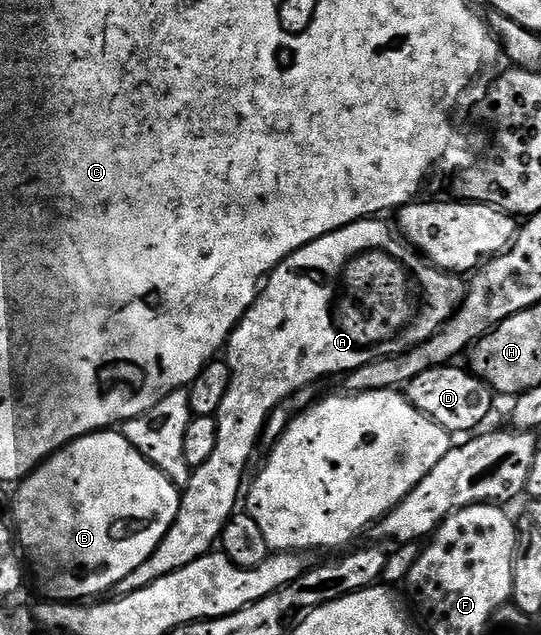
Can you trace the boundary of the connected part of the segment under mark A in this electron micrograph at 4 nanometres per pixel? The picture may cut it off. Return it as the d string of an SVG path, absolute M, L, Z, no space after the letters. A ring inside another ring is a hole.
M376 217L360 218L327 236L319 236L319 240L311 240L311 244L287 256L265 279L255 304L251 304L249 311L239 320L227 343L231 384L215 415L219 441L215 443L207 464L196 467L189 482L181 490L179 516L175 516L175 524L171 524L167 536L163 536L159 548L151 552L148 560L139 564L139 568L135 568L131 576L123 576L123 580L119 580L115 588L116 597L122 598L131 592L139 592L139 588L155 584L159 576L171 576L171 572L179 572L179 568L195 564L195 560L210 553L218 545L223 528L238 509L237 497L240 494L242 497L243 487L246 485L245 473L248 472L249 461L257 450L257 441L262 441L267 420L279 403L304 386L320 383L320 378L325 378L328 374L345 376L371 360L384 358L386 354L396 354L395 336L403 336L405 350L407 340L428 339L423 314L423 284L427 286L427 290L431 290L431 272L421 264L413 270L409 262L397 256L397 252L401 252L403 256L409 243L390 223L389 227L381 221L385 220L378 220Z

